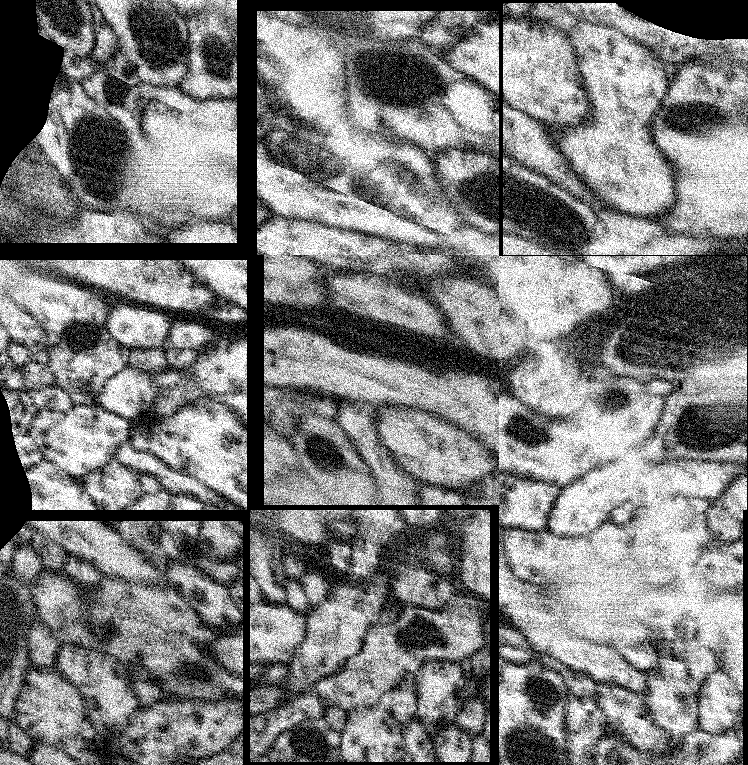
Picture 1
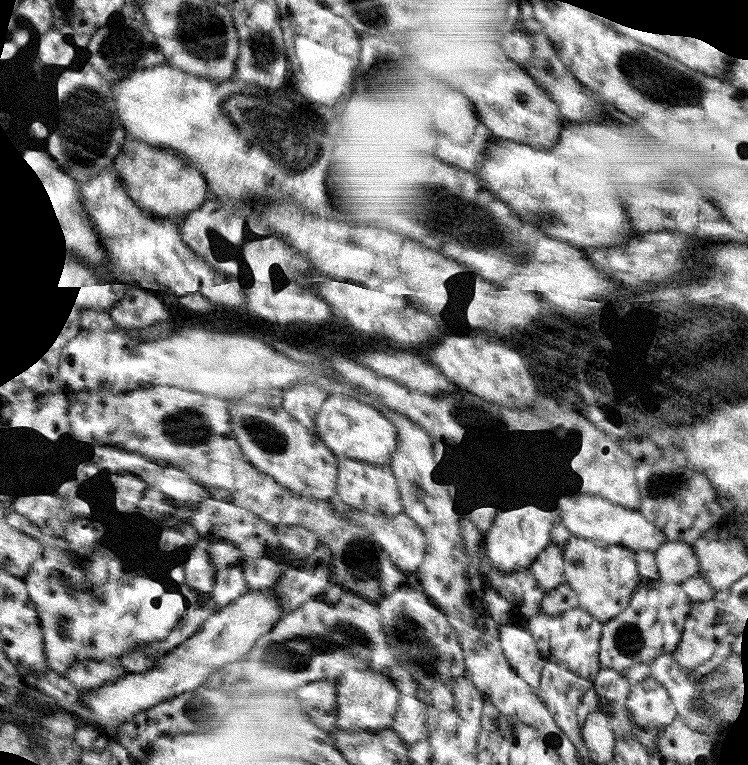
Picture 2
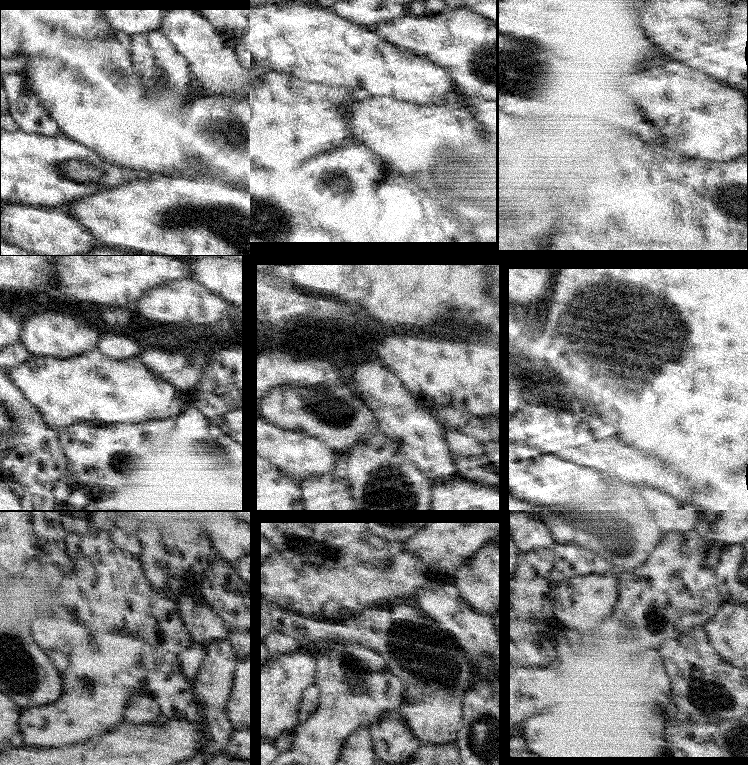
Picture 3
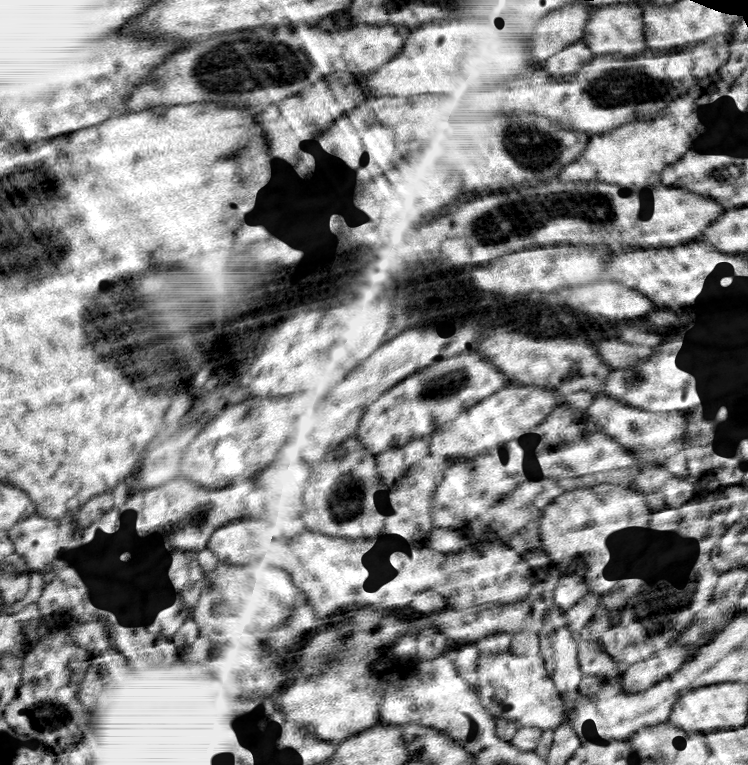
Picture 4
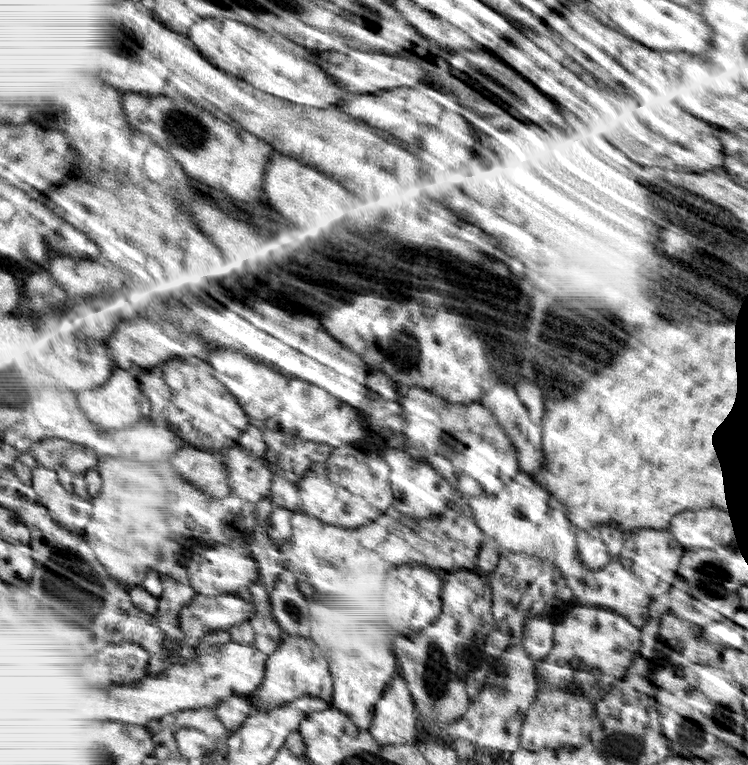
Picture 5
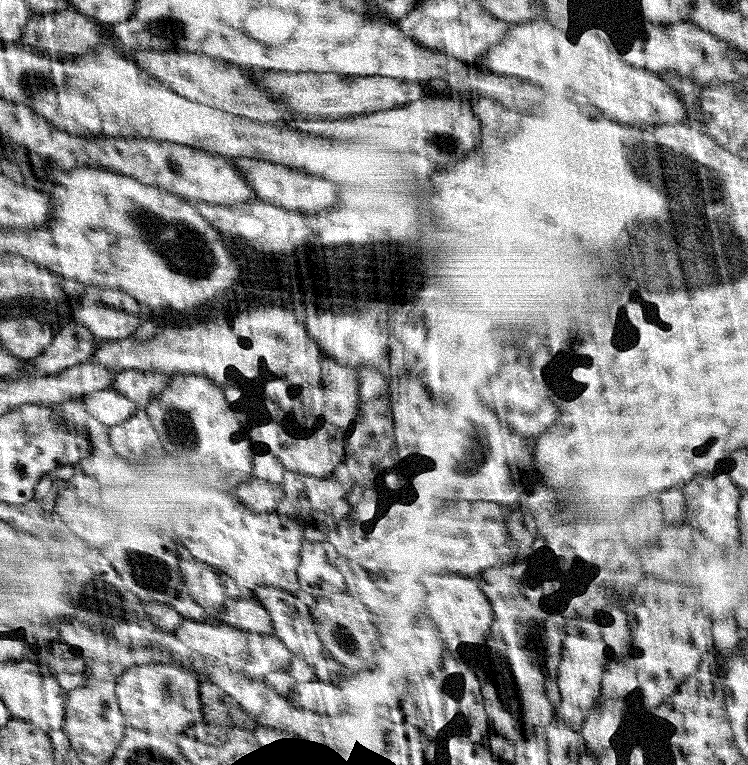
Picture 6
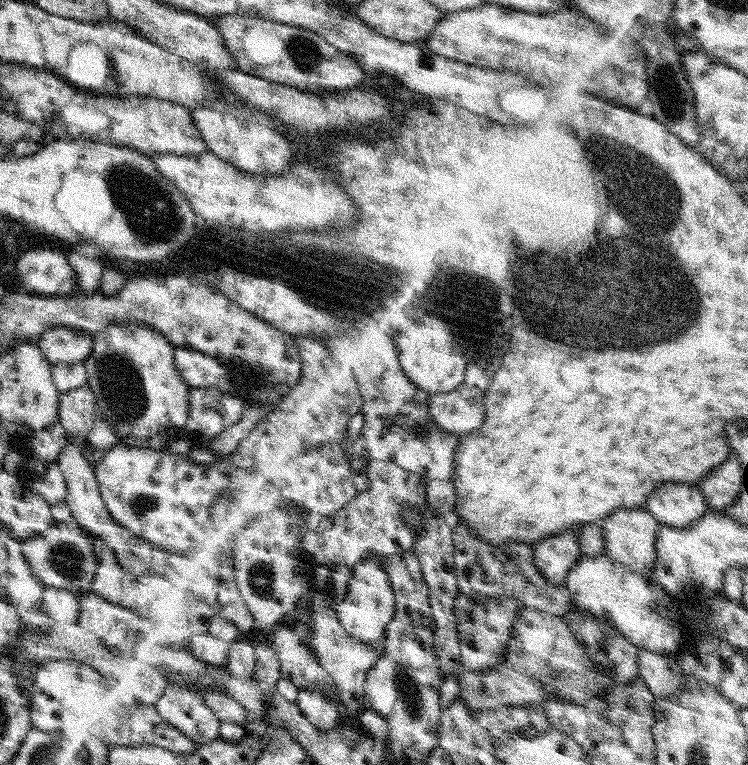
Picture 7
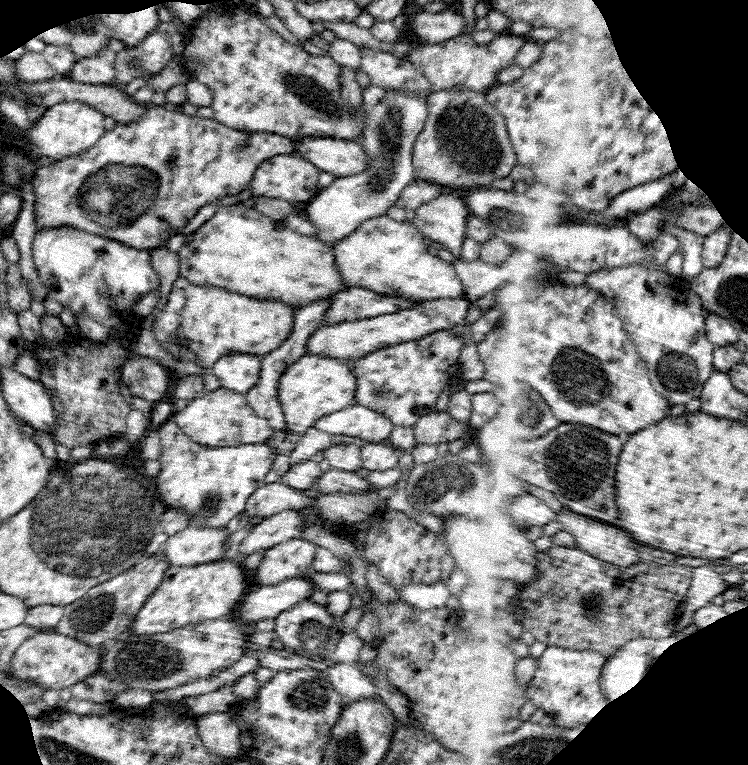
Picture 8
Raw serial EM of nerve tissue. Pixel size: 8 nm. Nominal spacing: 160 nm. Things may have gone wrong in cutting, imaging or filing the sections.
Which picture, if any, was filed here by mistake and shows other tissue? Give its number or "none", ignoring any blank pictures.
8

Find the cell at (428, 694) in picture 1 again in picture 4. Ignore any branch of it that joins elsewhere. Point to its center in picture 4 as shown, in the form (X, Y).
(367, 758)

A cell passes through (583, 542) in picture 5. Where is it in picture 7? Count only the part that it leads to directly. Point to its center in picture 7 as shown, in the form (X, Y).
(553, 557)

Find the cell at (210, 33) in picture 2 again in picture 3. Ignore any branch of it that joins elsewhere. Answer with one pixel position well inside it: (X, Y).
(132, 134)

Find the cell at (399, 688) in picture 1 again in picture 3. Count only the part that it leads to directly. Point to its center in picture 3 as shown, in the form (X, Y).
(358, 755)

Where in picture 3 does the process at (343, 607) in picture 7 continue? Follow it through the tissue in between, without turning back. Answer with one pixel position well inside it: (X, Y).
(491, 579)

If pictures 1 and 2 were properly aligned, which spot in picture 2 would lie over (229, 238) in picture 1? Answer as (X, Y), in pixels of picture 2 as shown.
(200, 249)

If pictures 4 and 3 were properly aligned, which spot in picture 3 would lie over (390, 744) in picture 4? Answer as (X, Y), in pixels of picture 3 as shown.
(381, 748)

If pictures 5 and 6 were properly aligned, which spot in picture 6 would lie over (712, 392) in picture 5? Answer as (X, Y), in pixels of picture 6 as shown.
(743, 331)

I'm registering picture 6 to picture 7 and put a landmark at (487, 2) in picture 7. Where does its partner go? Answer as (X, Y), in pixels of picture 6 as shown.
(517, 10)

